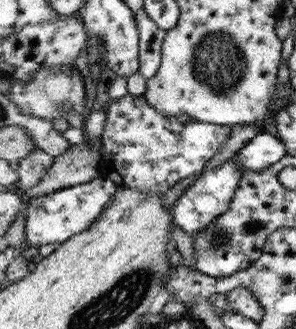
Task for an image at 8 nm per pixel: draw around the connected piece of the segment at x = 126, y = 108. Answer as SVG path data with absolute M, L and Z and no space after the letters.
M128 93L109 107L107 126L102 135L105 140L102 177L113 179L120 187L163 195L180 179L200 172L220 145L226 143L230 133L231 127L174 121L153 107L146 95Z

